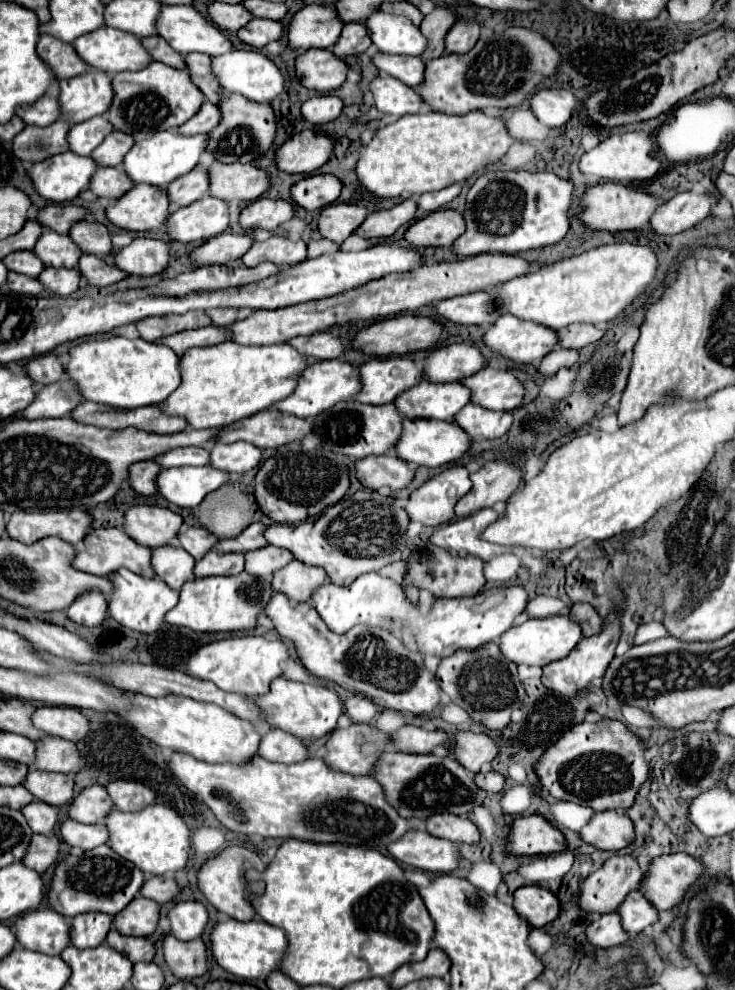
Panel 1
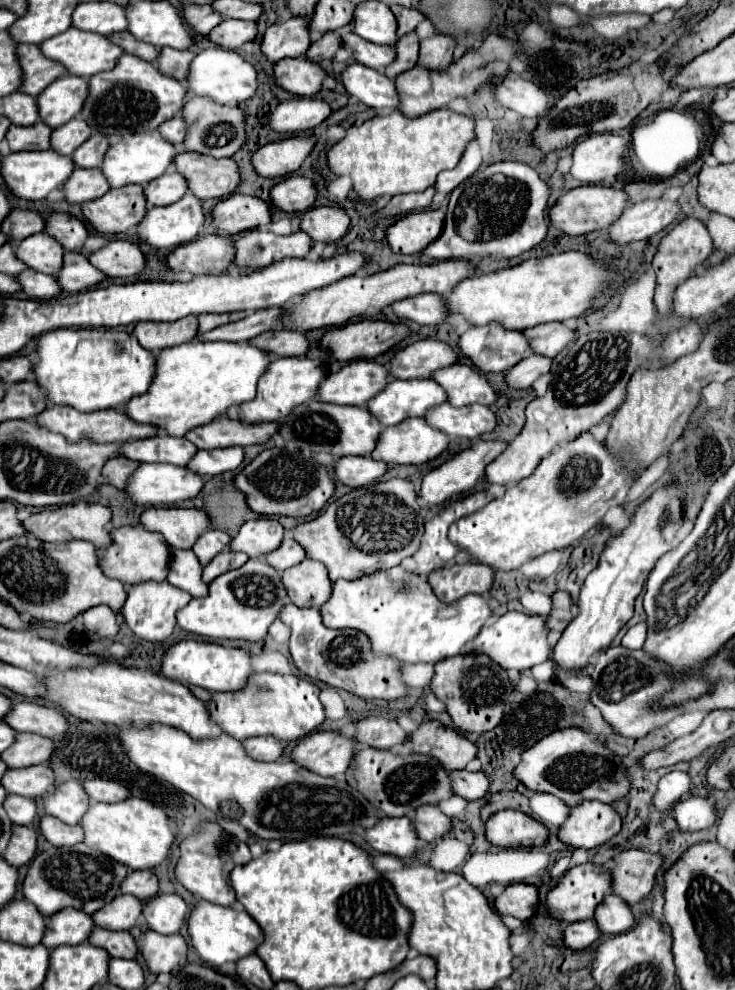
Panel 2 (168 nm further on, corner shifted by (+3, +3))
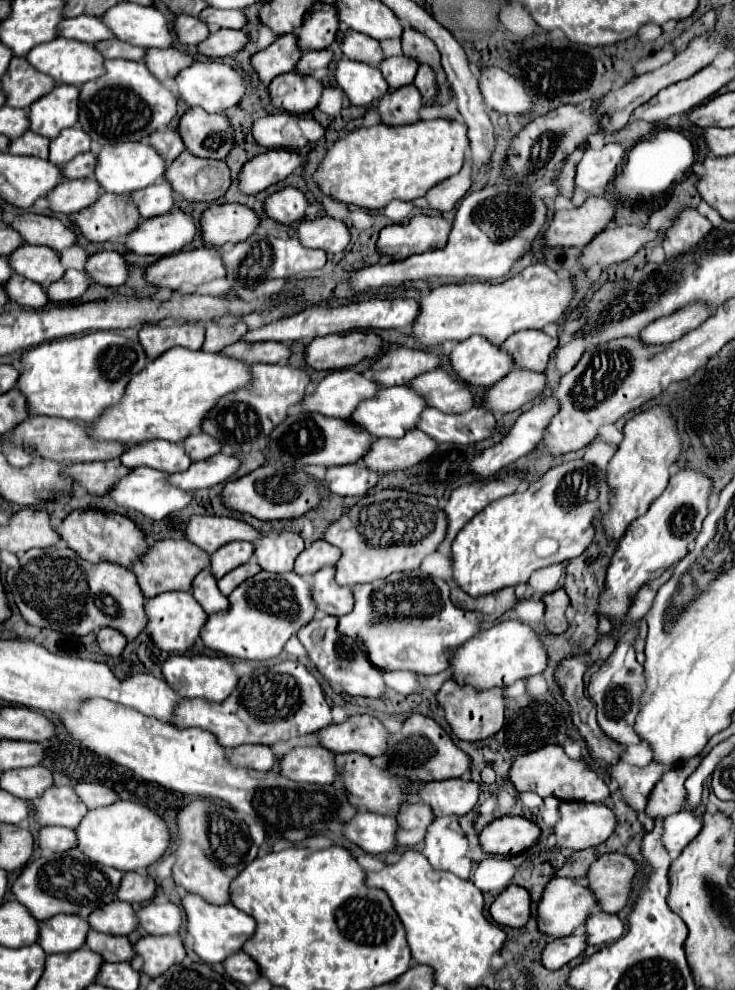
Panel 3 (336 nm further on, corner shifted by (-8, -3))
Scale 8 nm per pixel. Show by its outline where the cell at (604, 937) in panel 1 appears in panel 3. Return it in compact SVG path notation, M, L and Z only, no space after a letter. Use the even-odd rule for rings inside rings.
M571 934L565 938L557 938L553 942L549 942L543 950L543 964L551 970L557 970L561 966L565 966L567 962L571 962L573 958L581 956L587 950L589 942L585 934Z

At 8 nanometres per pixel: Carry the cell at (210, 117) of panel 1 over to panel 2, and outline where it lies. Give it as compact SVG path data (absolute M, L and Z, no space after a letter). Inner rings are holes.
M180 116L170 118L170 120L166 120L166 124L158 126L158 132L164 140L170 140L172 144L180 144L184 140L184 134L186 134L186 124Z

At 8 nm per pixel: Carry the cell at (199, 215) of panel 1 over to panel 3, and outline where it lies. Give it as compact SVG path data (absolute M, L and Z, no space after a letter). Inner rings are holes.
M177 210L143 220L137 230L127 236L125 246L135 254L169 256L193 242L195 234L197 226L193 216L189 212Z

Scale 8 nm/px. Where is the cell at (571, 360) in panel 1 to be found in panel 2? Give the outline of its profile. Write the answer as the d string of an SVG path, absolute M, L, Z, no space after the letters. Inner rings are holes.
M530 354L530 356L522 358L514 368L510 368L506 372L504 380L506 380L508 388L526 390L534 384L534 380L538 380L540 376L544 376L548 372L550 372L550 358Z

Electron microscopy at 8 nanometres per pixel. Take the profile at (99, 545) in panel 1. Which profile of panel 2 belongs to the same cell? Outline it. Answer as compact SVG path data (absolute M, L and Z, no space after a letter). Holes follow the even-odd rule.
M124 526L124 528L116 528L112 536L114 536L114 544L106 552L102 552L102 558L100 558L100 568L106 572L106 576L112 576L126 586L134 586L148 580L154 580L154 582L166 580L172 554L162 534L144 530L142 526L138 528Z

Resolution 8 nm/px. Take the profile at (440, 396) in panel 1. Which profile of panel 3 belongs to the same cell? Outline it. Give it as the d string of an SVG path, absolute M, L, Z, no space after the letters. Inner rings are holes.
M391 386L391 388L381 388L381 394L377 394L377 398L361 402L361 406L357 406L357 410L353 412L353 422L365 426L365 430L369 430L375 438L401 438L407 430L417 426L421 412L425 408L427 408L427 398L415 392L411 386Z

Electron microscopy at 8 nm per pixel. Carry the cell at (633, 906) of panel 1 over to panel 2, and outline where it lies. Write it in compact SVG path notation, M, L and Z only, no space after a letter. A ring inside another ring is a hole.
M606 894L594 912L594 922L606 934L622 934L634 926L634 916L626 902L614 894Z

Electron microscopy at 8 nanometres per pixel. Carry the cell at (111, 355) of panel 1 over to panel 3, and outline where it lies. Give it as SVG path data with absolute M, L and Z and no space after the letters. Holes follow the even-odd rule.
M89 332L63 340L45 342L23 354L19 388L27 398L29 412L59 416L79 422L95 422L107 408L121 402L129 380L147 366L145 350L137 340L115 332Z

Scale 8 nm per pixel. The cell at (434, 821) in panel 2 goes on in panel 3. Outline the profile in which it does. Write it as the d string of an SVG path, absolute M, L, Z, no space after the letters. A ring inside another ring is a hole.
M411 804L397 814L397 820L401 820L401 830L397 832L397 842L407 848L415 848L423 842L427 828L433 824L435 814L431 806L427 804Z

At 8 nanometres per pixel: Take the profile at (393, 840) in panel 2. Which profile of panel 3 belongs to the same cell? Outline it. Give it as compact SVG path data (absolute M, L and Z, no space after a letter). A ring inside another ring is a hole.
M357 812L357 818L349 822L345 836L369 854L387 854L397 846L397 830L397 818L373 812Z

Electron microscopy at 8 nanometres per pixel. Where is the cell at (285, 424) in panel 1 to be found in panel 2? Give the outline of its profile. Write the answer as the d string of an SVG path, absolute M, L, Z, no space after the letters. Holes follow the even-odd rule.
M216 418L210 424L198 426L186 434L198 450L214 450L214 448L228 448L228 446L250 446L250 444L264 444L274 432L278 424L242 424L238 420L224 420Z

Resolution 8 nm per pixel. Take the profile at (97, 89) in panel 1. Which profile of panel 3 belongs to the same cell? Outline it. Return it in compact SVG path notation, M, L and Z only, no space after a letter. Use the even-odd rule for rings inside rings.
M69 84L55 86L47 96L33 102L29 110L31 130L35 134L57 138L63 128L75 126L79 118L79 88Z

